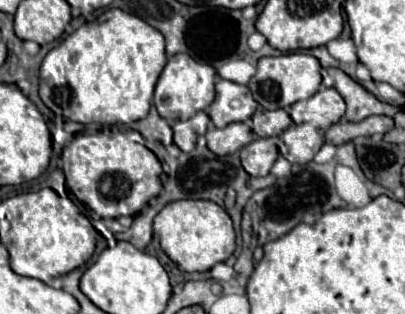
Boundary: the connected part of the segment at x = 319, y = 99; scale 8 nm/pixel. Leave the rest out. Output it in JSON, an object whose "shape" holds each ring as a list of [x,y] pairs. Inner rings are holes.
{"shape":[[[320,87],[316,95],[306,101],[298,101],[290,107],[290,117],[294,123],[312,123],[316,129],[326,131],[330,125],[338,123],[346,111],[344,99],[336,89]]]}

